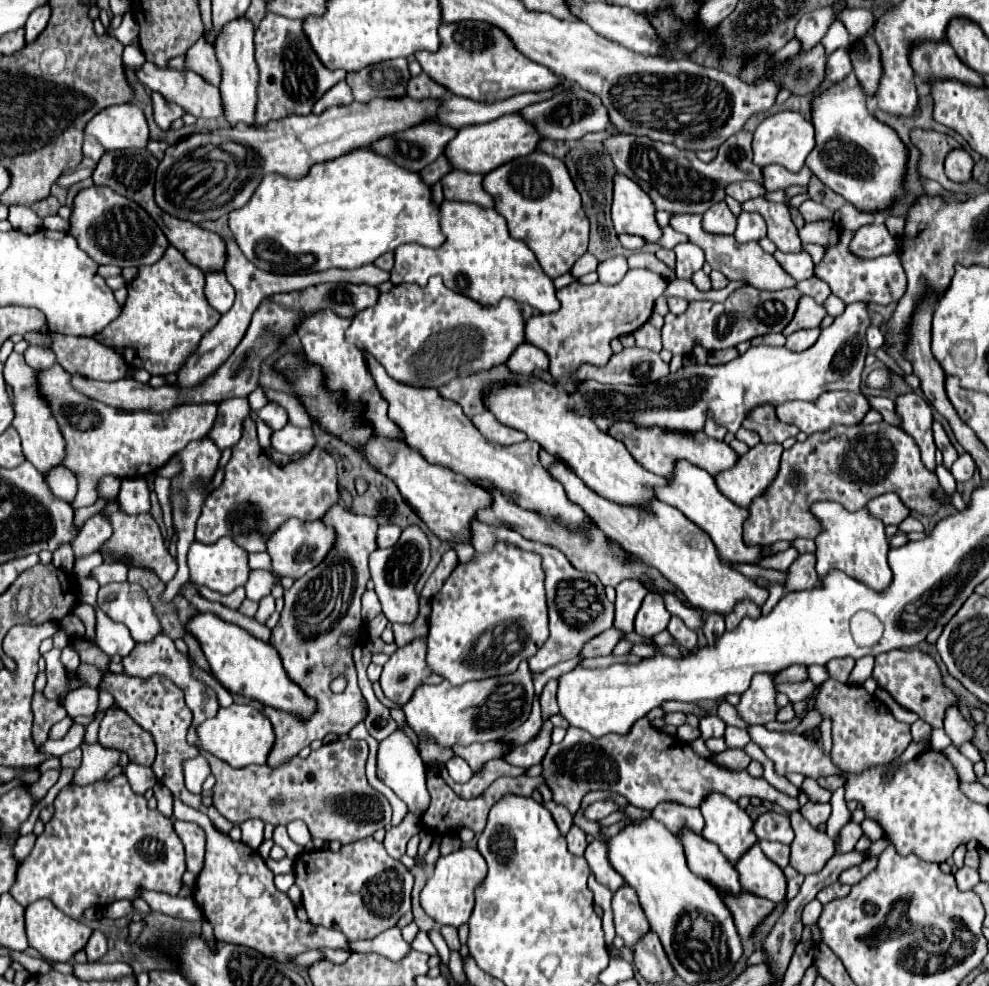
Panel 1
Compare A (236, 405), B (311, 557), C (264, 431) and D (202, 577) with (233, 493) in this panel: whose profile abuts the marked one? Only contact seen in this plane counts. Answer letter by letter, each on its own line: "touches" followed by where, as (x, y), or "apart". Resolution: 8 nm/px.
A: touches (242, 432)
B: touches (282, 522)
C: touches (257, 438)
D: touches (220, 538)

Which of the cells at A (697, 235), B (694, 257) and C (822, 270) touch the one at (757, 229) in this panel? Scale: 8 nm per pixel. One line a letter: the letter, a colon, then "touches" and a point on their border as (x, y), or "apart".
A: touches (743, 242)
B: apart
C: apart

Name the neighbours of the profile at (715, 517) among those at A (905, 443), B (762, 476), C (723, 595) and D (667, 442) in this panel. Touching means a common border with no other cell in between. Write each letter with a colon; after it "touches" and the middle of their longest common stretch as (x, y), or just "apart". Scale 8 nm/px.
A: touches (743, 535)
B: touches (727, 496)
C: touches (699, 528)
D: touches (691, 464)

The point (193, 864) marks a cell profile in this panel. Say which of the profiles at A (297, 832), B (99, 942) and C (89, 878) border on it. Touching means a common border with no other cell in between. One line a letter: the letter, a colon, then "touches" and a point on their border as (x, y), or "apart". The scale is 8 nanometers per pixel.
A: apart
B: apart
C: touches (181, 842)

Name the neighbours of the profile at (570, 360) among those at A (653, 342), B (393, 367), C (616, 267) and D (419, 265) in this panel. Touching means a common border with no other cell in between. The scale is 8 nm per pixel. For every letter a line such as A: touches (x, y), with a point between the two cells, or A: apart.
A: touches (640, 326)
B: touches (523, 331)
C: touches (616, 282)
D: touches (559, 304)

